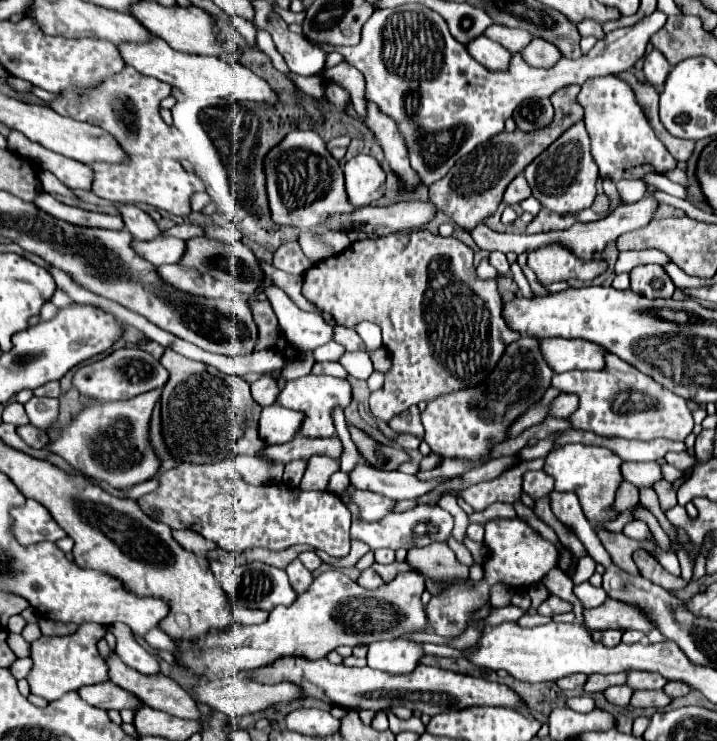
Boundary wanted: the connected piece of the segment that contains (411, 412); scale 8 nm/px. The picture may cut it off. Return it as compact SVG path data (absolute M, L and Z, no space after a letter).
M412 406L406 412L394 416L388 424L390 424L392 430L396 430L400 434L412 434L412 436L424 438L424 428L422 428L422 422L420 422L418 406Z

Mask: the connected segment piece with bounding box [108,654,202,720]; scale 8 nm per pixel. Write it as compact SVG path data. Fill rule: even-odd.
M116 654L110 656L108 668L110 668L110 680L120 688L138 696L146 706L154 710L162 710L176 718L186 718L186 720L202 718L196 702L172 678L164 674L144 676L132 670L130 666L126 666Z

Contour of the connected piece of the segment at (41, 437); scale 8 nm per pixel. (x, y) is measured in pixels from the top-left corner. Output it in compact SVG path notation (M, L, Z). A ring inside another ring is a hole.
M32 424L20 426L20 428L18 428L18 434L20 434L20 438L22 438L30 448L36 448L36 450L44 448L44 446L48 444L48 440L50 440L46 430L40 430L40 428L32 426Z

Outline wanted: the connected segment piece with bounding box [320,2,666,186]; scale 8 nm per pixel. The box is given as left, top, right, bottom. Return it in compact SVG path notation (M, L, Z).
M404 4L394 10L376 10L370 20L362 28L362 40L358 46L352 48L332 48L332 46L320 46L326 52L340 52L344 54L344 60L352 66L356 66L366 80L366 98L376 102L382 112L392 116L406 140L412 168L418 172L422 182L426 186L434 184L436 180L444 178L446 172L456 164L456 160L462 154L470 154L478 144L490 140L494 134L504 130L506 118L512 116L514 108L526 100L526 98L550 98L558 88L570 86L570 84L584 84L588 78L598 76L614 76L620 72L630 70L646 52L648 40L652 34L656 34L666 22L666 16L662 12L654 12L646 16L644 20L636 22L630 28L620 28L610 34L606 34L602 40L596 42L596 46L584 54L578 60L562 58L554 68L538 70L528 66L520 52L512 54L510 64L502 72L490 72L482 64L478 64L466 50L466 46L458 44L458 40L452 38L446 20L426 8L424 4Z

